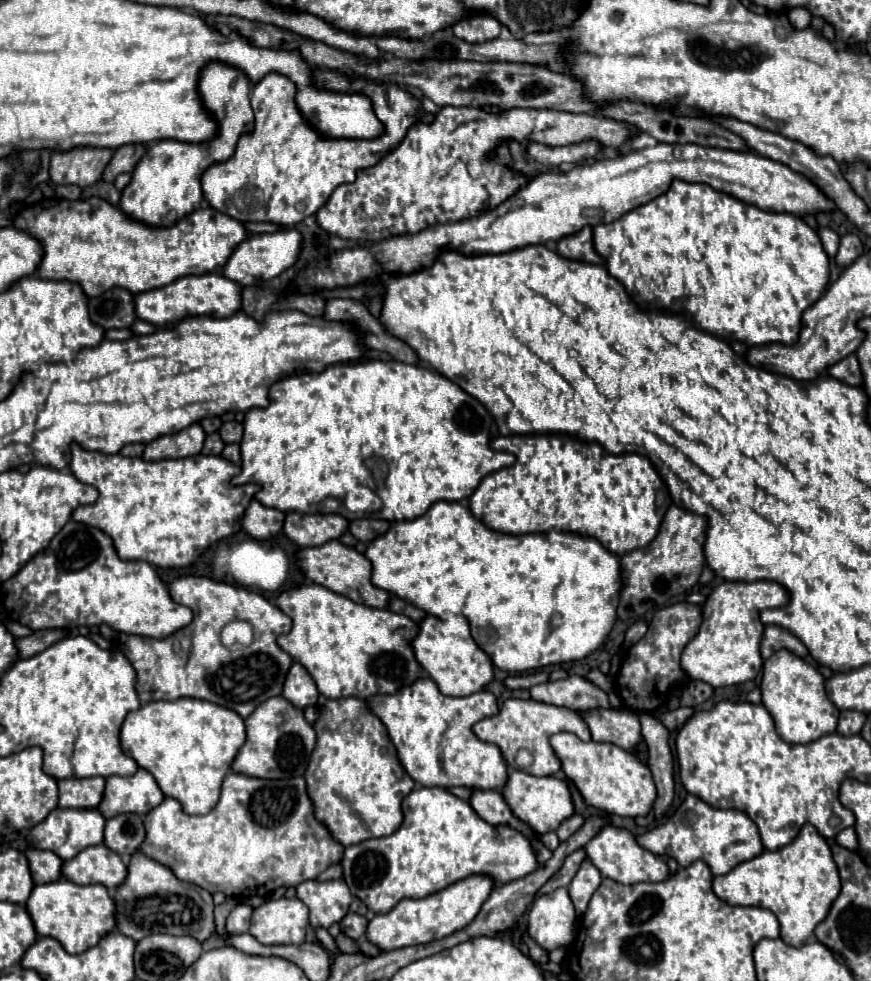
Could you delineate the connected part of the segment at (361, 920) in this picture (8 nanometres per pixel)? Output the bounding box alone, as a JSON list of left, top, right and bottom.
[339,912,367,940]

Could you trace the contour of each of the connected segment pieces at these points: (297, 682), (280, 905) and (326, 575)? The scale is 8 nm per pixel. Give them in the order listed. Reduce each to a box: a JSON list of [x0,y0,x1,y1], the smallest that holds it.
[[283,664,319,708],[249,898,309,944],[299,540,391,608]]

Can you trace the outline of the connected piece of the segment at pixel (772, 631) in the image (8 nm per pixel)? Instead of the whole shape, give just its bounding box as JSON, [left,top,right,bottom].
[761,626,809,658]

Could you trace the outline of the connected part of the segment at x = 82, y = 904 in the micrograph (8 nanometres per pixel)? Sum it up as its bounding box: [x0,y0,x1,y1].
[27,878,115,954]

